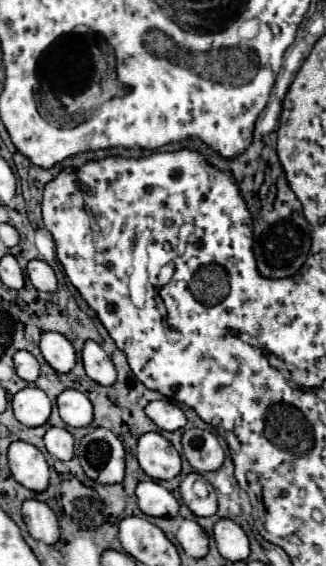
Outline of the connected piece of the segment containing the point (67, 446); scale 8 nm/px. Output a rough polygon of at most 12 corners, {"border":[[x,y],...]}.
{"border":[[51,426],[45,448],[57,460],[71,460],[75,440],[65,428]]}

